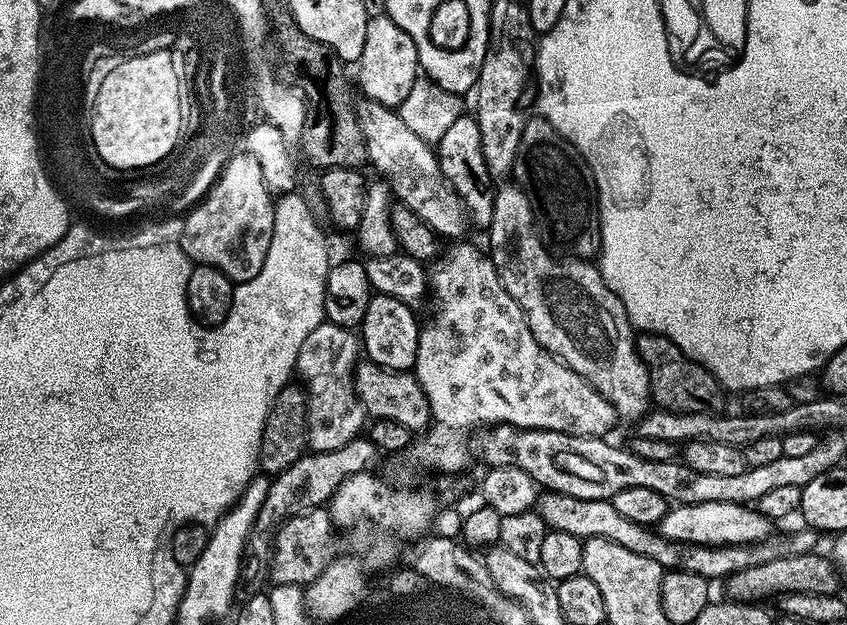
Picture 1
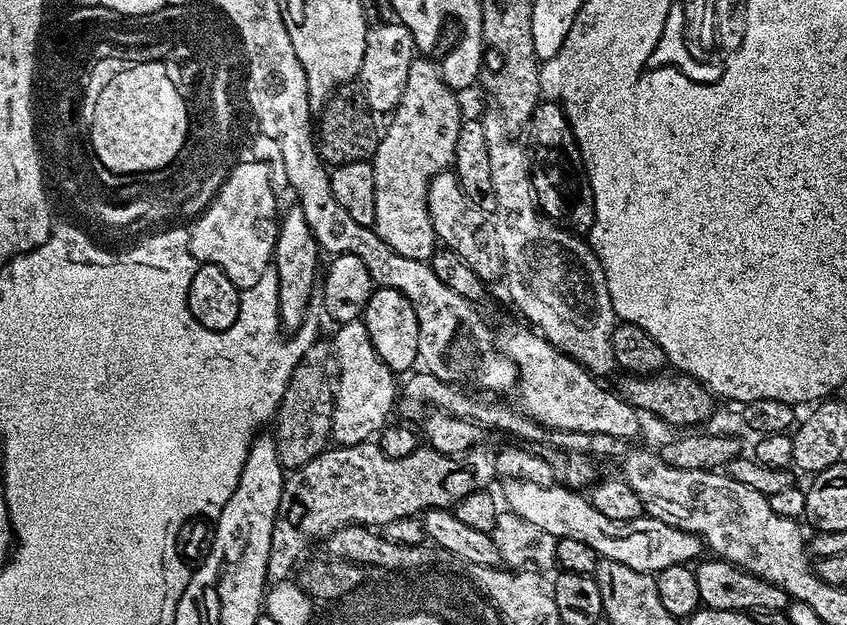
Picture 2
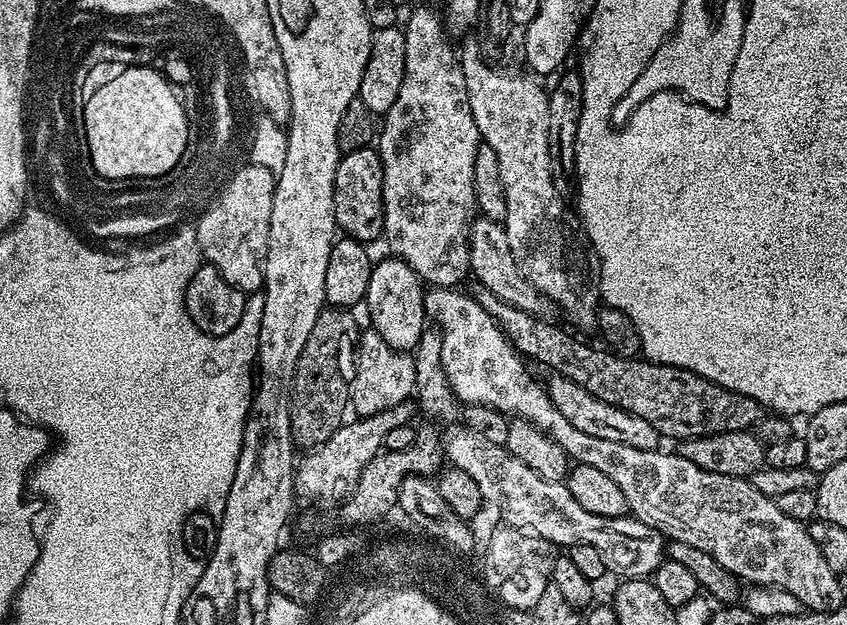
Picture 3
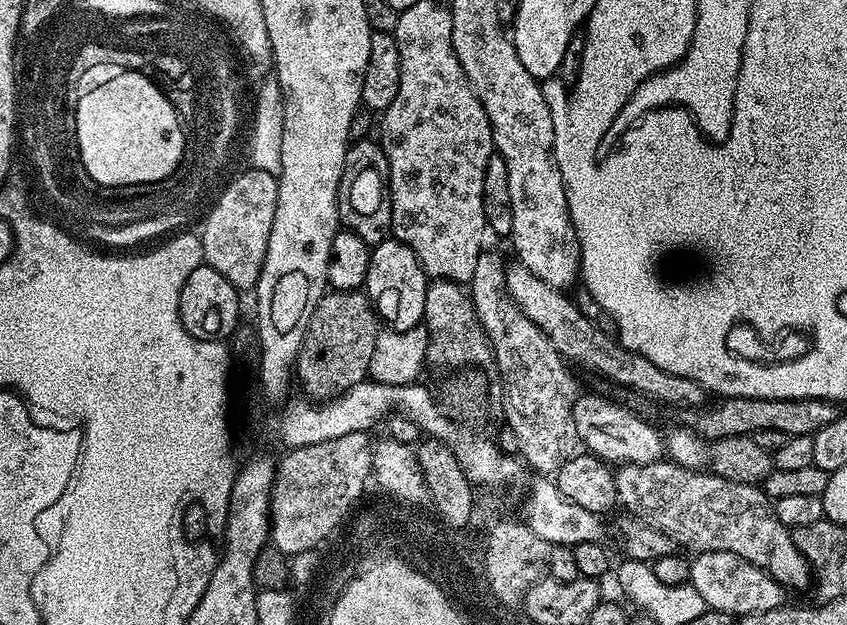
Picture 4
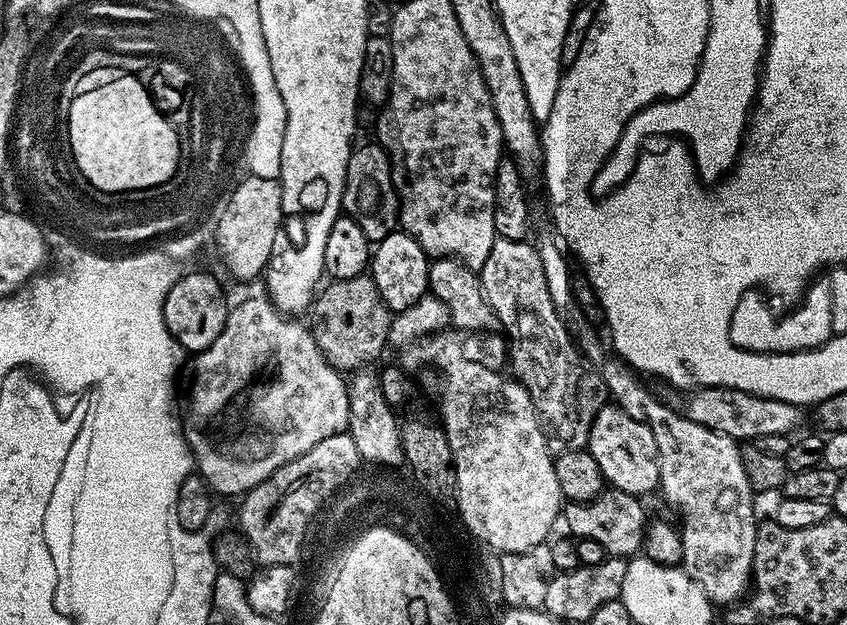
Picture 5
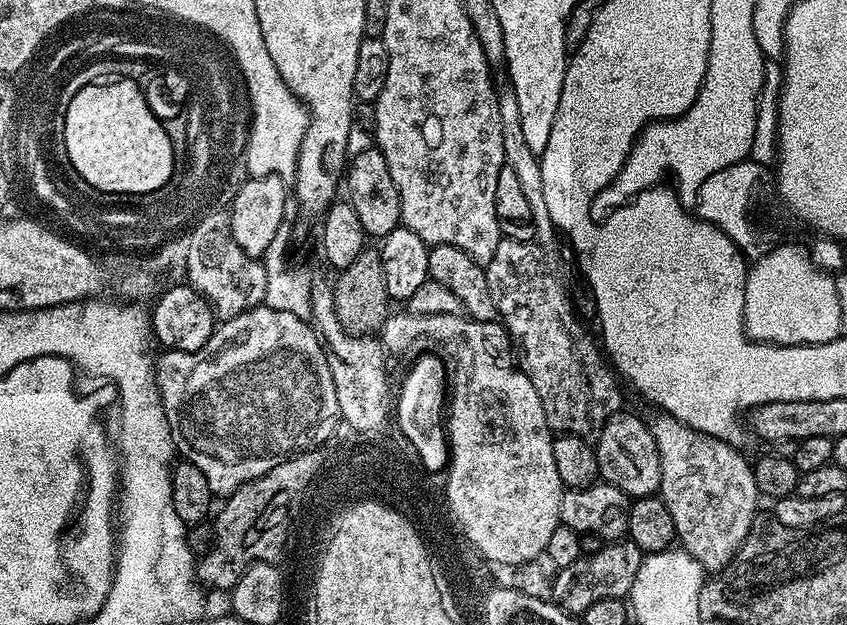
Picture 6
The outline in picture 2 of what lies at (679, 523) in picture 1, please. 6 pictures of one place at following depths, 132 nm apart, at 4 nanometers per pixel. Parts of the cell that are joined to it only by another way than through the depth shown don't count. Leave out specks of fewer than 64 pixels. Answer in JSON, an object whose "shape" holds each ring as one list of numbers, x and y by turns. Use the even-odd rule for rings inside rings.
{"shape":[[508,480,505,485,504,500,508,503,505,505,511,512,526,518,526,522,534,522,534,526,546,530,546,534,554,534,557,538,578,538,594,549,597,557,622,562,622,566,630,566,630,570,655,574,666,570,666,566,691,565,701,555,699,536,678,530,647,514,630,522,614,522,606,518,606,514,594,510,587,495,567,486,534,486,532,482,523,484,521,480]]}

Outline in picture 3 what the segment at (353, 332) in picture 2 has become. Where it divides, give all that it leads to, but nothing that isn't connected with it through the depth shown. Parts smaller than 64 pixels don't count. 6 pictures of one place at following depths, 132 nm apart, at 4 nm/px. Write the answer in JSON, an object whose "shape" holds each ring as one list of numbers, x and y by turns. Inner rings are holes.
{"shape":[[363,332,358,336,360,349,356,352,356,373,350,376,350,408,357,417,373,416,390,406,405,403,416,386,415,359,409,353,391,348,378,333]]}

